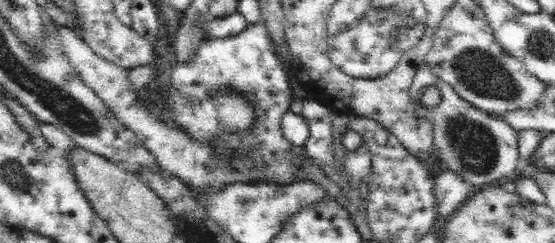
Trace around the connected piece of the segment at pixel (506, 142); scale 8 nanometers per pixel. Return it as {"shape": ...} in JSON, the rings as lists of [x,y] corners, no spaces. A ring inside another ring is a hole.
{"shape":[[[426,63],[418,66],[409,94],[410,101],[417,104],[414,111],[416,116],[434,122],[433,144],[442,167],[458,173],[474,190],[487,187],[489,183],[504,177],[516,175],[520,163],[518,133],[509,123],[492,117],[489,112],[479,111],[462,99],[449,83],[438,79]],[[424,87],[437,87],[440,90],[440,103],[433,108],[428,108],[418,101]]]}

